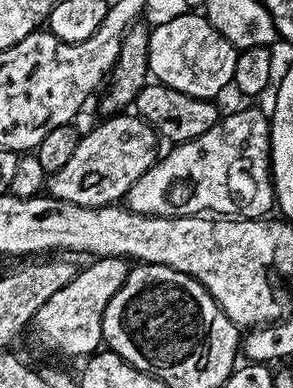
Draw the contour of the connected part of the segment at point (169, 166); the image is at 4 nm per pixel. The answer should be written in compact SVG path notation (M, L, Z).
M244 108L241 112L232 112L223 117L220 123L216 124L210 130L206 130L206 134L202 134L202 138L194 138L185 144L178 144L169 147L168 153L161 155L152 168L142 174L142 178L138 178L138 182L134 182L134 186L130 186L126 197L126 206L131 212L138 214L146 214L147 216L198 216L201 214L215 214L220 218L239 218L241 220L259 220L267 217L271 208L274 208L274 185L272 183L272 147L270 146L270 138L272 137L272 126L270 116L267 111L264 112L260 108Z

